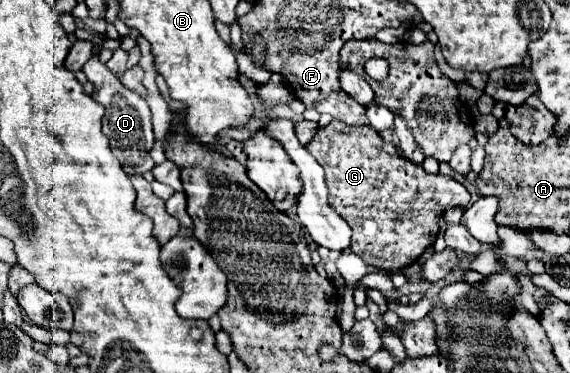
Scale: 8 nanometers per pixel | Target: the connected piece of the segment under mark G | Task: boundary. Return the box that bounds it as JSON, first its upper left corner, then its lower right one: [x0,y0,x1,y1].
[306,119,470,275]

